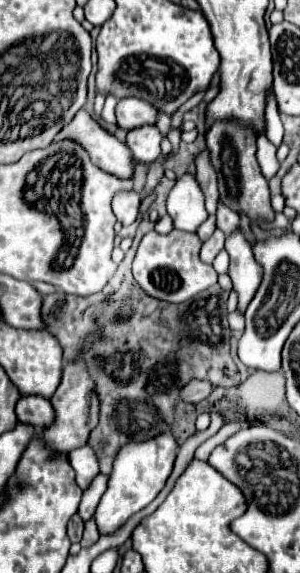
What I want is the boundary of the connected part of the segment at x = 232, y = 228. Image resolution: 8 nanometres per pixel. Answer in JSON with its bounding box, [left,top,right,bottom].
[217,203,239,237]

